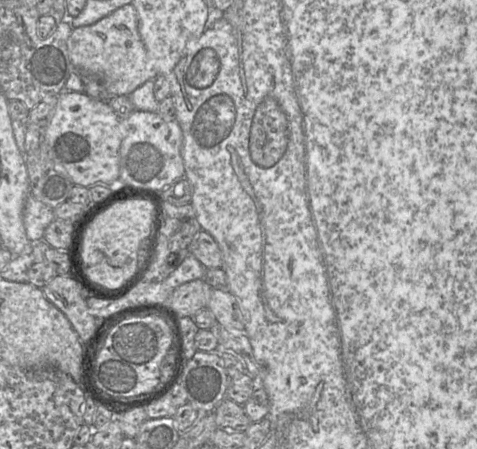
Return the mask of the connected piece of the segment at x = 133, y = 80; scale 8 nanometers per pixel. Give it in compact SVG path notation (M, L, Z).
M132 3L122 6L94 24L73 28L69 38L69 59L74 71L96 77L103 83L106 90L115 96L129 96L146 81L157 77L153 62L142 41L137 10Z

